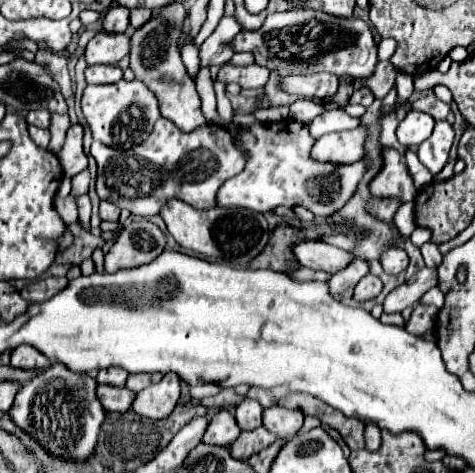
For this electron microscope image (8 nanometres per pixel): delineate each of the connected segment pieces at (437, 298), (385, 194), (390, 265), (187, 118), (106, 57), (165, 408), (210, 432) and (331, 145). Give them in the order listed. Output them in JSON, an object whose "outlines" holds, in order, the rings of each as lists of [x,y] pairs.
{"outlines":[[[[433,287],[431,291],[427,291],[427,293],[423,295],[423,301],[421,301],[421,303],[431,303],[431,305],[435,305],[437,309],[441,309],[443,303],[445,303],[445,295],[443,295],[437,287]]],[[[385,149],[385,167],[371,181],[371,195],[377,199],[399,199],[399,203],[413,203],[417,189],[405,165],[405,159],[395,149]]],[[[387,249],[383,255],[381,255],[381,265],[383,265],[383,271],[389,273],[389,275],[399,275],[401,271],[407,269],[409,265],[409,257],[403,249]]],[[[171,3],[171,7],[165,7],[159,17],[145,23],[141,29],[137,29],[131,37],[131,69],[135,71],[135,77],[143,81],[151,91],[155,91],[161,107],[161,115],[175,123],[183,133],[191,133],[203,125],[207,125],[207,119],[201,113],[201,99],[195,91],[195,83],[189,77],[181,55],[179,55],[179,35],[183,31],[187,19],[187,11],[183,3]]],[[[101,31],[89,41],[85,49],[85,59],[89,65],[97,65],[97,63],[117,65],[125,55],[129,55],[129,35],[127,33],[107,35],[105,31]]],[[[167,373],[159,383],[137,393],[131,409],[137,415],[149,417],[149,419],[165,419],[177,405],[179,385],[181,385],[179,375]]],[[[221,409],[209,419],[203,441],[209,445],[229,445],[239,437],[239,433],[241,429],[237,427],[233,413],[229,413],[227,409]]],[[[359,125],[351,131],[327,133],[323,135],[315,147],[315,159],[331,161],[331,163],[355,163],[365,155],[365,141],[367,141],[367,127]]]]}

